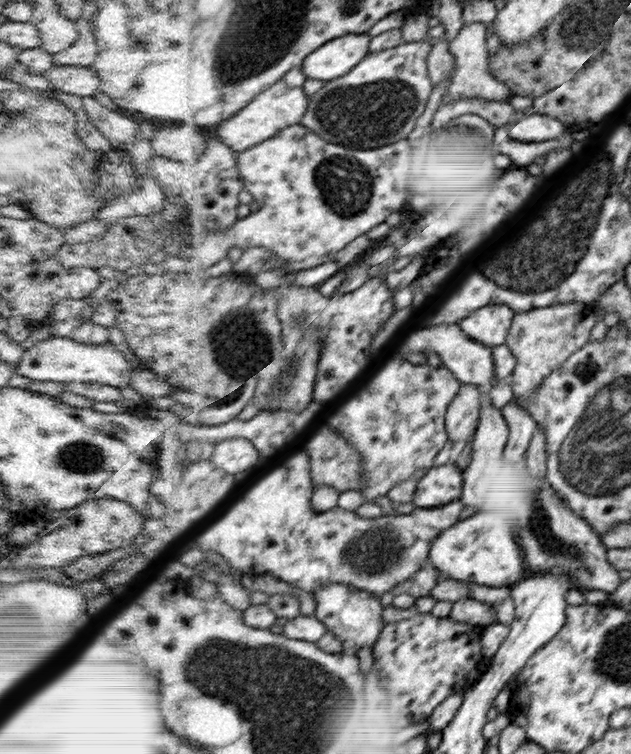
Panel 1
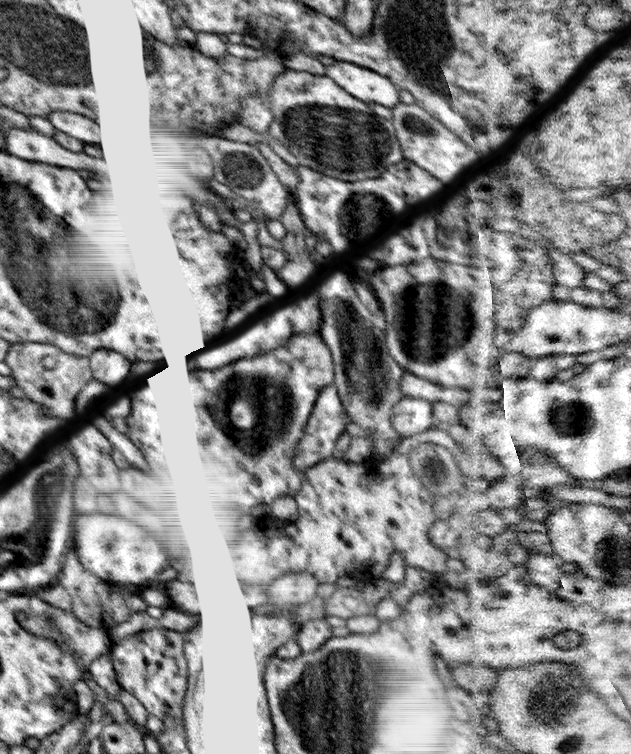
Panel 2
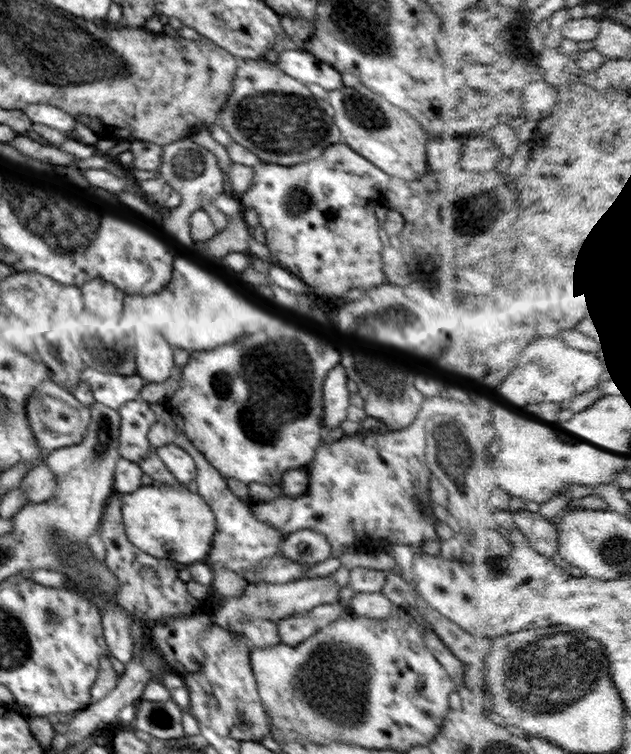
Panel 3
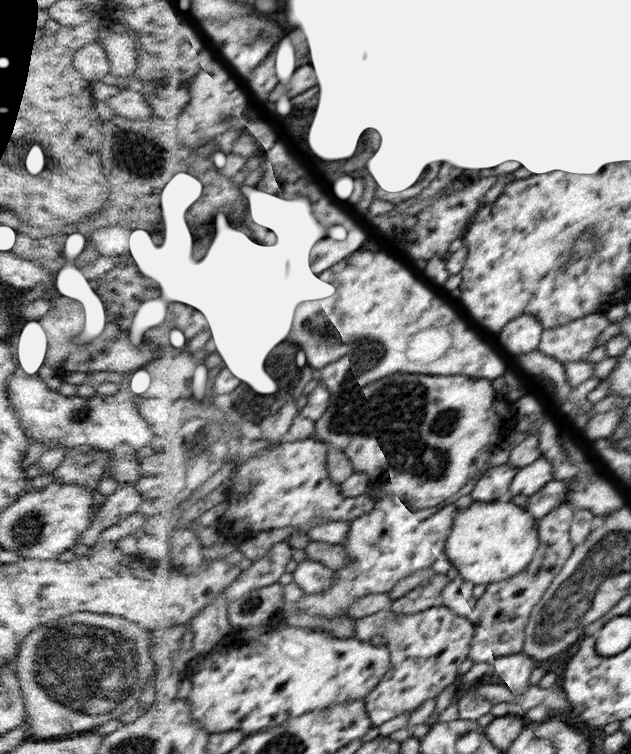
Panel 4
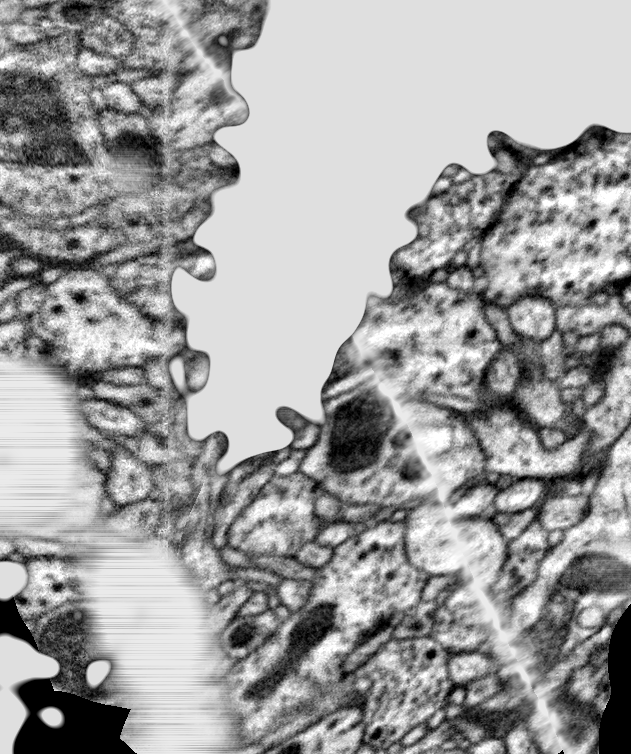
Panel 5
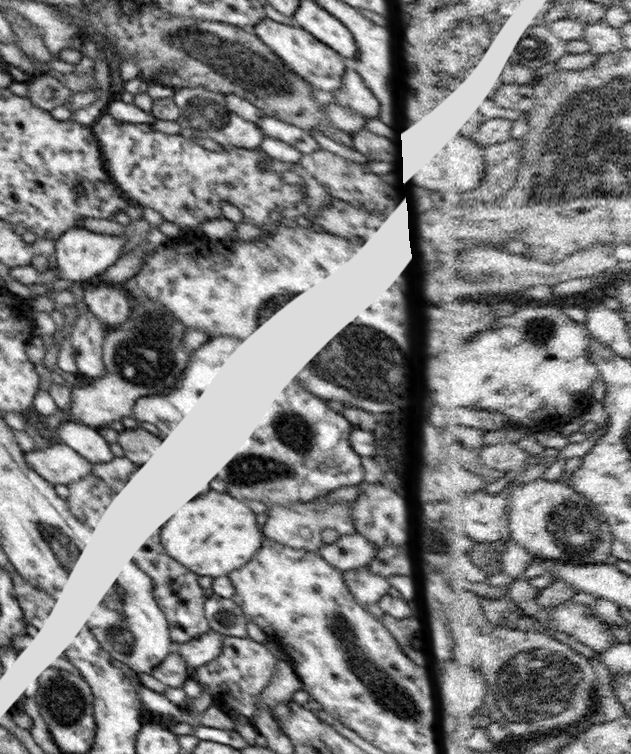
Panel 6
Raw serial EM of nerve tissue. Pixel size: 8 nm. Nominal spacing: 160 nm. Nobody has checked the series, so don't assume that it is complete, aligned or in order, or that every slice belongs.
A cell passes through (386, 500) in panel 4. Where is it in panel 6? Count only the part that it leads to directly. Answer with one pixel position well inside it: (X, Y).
(353, 669)

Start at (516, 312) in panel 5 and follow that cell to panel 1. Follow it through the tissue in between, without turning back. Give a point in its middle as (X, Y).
(490, 326)

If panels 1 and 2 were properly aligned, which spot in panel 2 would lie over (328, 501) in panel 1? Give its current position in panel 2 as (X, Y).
(286, 508)

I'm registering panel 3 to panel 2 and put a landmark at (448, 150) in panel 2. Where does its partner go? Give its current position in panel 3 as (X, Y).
(387, 136)

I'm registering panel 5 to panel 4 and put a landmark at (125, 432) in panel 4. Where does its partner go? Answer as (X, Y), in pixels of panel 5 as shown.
(126, 428)

